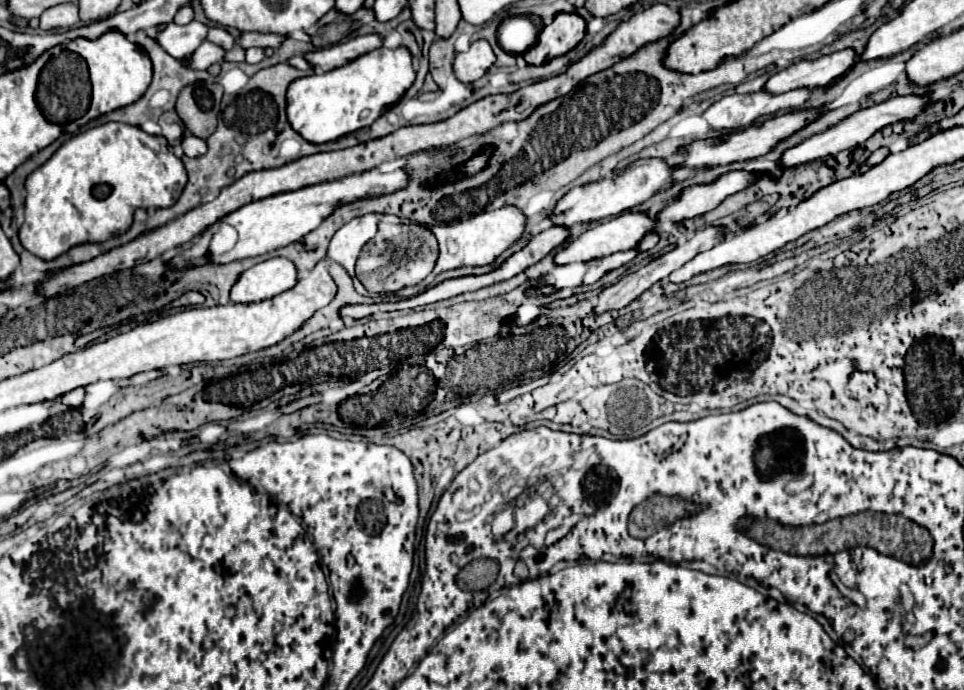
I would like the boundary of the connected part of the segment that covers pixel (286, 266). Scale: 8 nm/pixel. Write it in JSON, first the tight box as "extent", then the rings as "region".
{"extent":[230,257,298,303],"region":[[[272,257],[246,273],[240,273],[238,281],[230,289],[232,303],[258,303],[292,289],[298,281],[298,269],[290,259]]]}

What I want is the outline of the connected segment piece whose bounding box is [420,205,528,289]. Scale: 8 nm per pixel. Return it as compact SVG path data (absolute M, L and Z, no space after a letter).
M506 205L502 209L494 209L488 213L474 215L466 221L458 221L452 225L434 225L432 233L436 235L440 243L440 257L434 267L434 271L428 275L428 279L422 283L420 289L430 287L436 275L448 269L458 269L458 267L482 267L482 265L492 265L506 249L510 249L524 233L526 227L526 215L512 205Z

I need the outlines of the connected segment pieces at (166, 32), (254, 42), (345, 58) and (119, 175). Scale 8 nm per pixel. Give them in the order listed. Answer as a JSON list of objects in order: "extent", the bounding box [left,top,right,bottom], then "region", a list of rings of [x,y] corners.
[{"extent":[154,21,208,61],"region":[[[190,21],[188,25],[168,23],[160,33],[154,35],[154,39],[176,61],[190,61],[192,53],[206,39],[206,33],[208,33],[208,27],[198,21]]]},{"extent":[238,33,286,49],"region":[[[242,33],[238,43],[248,49],[248,47],[280,47],[286,41],[284,35],[278,33]]]},{"extent":[306,35,382,71],"region":[[[362,35],[362,37],[354,37],[348,41],[342,41],[338,45],[330,45],[326,49],[308,53],[306,59],[322,71],[332,71],[336,67],[348,65],[350,61],[374,51],[382,47],[382,37],[380,35]]]},{"extent":[20,123,186,261],"region":[[[106,123],[68,139],[42,167],[26,179],[26,215],[20,227],[20,243],[24,249],[44,261],[84,243],[102,243],[126,233],[134,221],[136,209],[166,209],[174,205],[186,185],[186,169],[174,155],[166,139],[144,133],[126,123]]]}]

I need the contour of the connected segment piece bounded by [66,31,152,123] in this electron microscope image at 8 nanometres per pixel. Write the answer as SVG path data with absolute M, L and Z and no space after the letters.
M118 31L104 33L100 39L94 39L94 41L88 41L88 39L66 41L66 49L82 55L86 59L88 71L90 71L92 103L90 103L88 113L82 117L82 123L88 123L90 119L96 119L100 115L106 115L110 111L122 109L122 107L138 101L150 85L150 77L152 77L150 57L138 45L134 45L126 37L122 37L122 33L118 33Z

